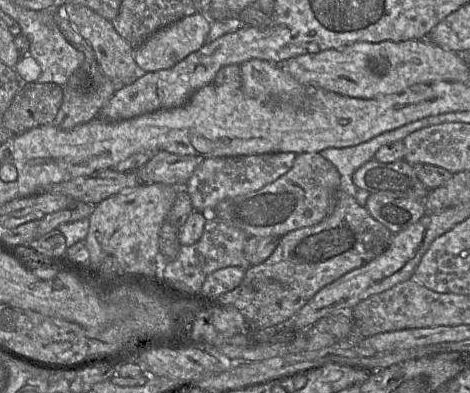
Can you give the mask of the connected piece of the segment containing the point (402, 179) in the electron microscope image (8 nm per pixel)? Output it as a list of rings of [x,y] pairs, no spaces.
[[[373,158],[354,172],[351,181],[357,188],[367,190],[370,194],[382,192],[392,197],[424,201],[429,193],[413,166],[404,159],[381,163]]]

